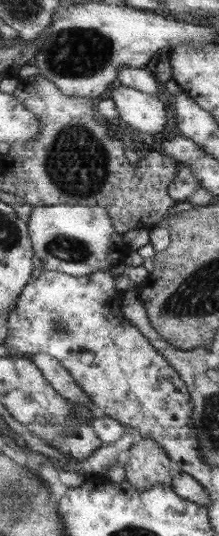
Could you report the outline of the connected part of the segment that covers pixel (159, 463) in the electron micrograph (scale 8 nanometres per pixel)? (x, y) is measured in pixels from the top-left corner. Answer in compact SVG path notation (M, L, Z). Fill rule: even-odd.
M139 436L137 440L138 443L129 450L126 486L145 492L156 484L168 484L171 460L167 451L152 438Z

